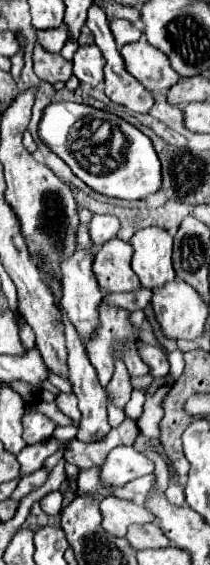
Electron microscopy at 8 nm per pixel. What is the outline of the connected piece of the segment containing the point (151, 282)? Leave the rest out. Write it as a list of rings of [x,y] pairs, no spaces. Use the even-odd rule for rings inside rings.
[[[161,227],[139,229],[129,243],[133,245],[133,271],[139,275],[141,285],[147,289],[163,287],[175,279],[171,265],[173,237]]]

